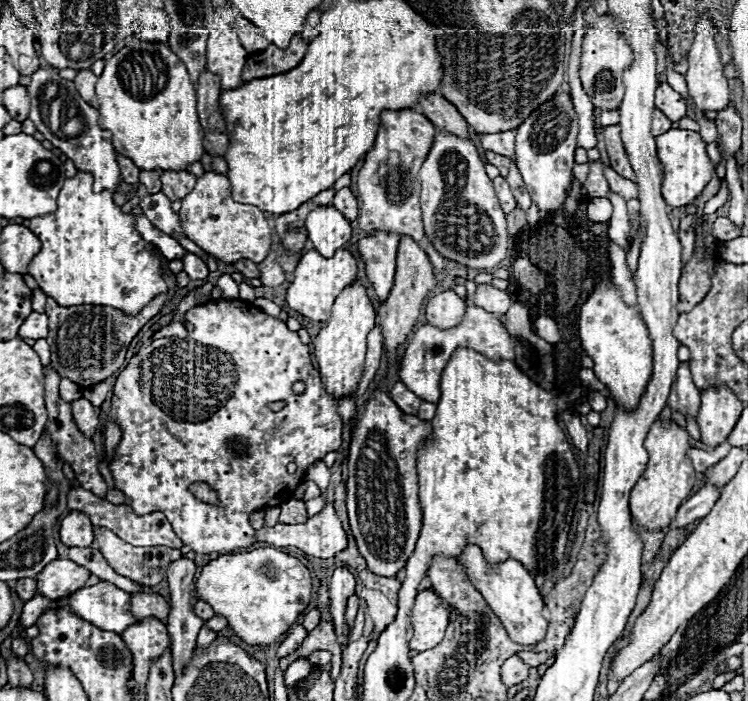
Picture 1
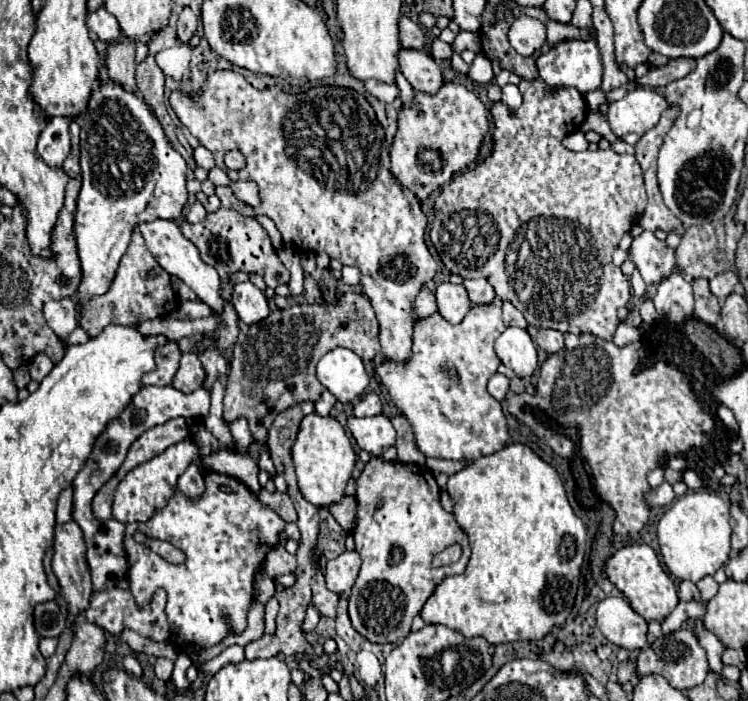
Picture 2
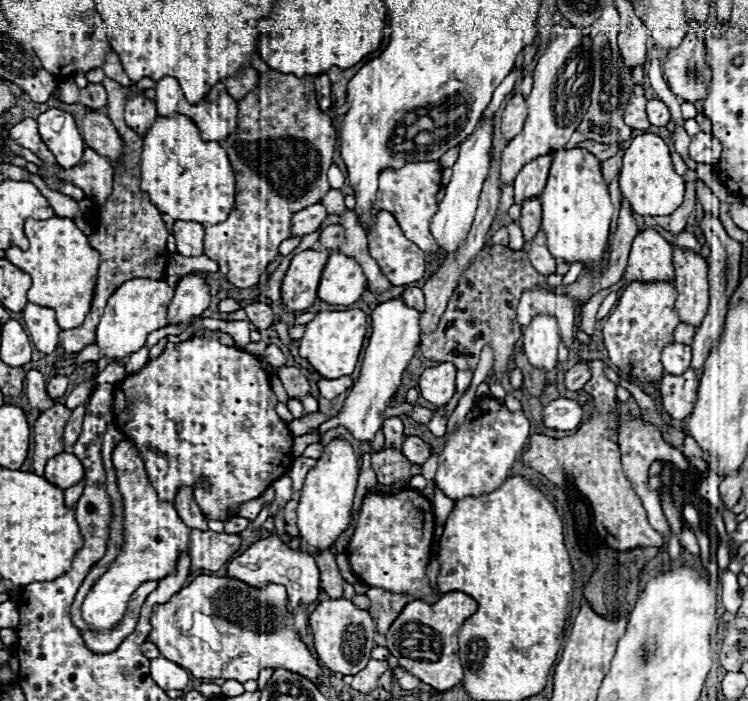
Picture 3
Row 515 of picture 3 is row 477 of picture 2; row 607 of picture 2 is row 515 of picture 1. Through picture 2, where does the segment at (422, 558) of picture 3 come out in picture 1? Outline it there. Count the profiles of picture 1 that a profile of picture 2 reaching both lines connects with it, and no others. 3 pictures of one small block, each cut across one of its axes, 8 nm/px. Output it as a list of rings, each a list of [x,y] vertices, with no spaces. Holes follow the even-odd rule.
[[[374,392],[352,428],[348,454],[348,518],[368,570],[394,578],[408,562],[422,530],[418,498],[418,450],[432,436],[432,424],[404,414],[384,392]]]

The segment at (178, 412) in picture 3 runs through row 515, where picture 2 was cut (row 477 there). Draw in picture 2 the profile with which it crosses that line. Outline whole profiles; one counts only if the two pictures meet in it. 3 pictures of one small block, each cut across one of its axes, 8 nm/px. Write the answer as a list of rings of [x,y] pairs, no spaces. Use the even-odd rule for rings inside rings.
[[[208,472],[204,478],[204,492],[198,500],[186,496],[184,492],[174,492],[174,496],[166,502],[166,508],[160,508],[154,512],[154,516],[146,522],[126,524],[124,534],[124,550],[128,558],[128,574],[126,580],[130,584],[130,592],[138,604],[138,608],[146,608],[152,600],[152,594],[156,588],[164,588],[168,592],[168,604],[166,604],[166,620],[170,624],[170,642],[176,648],[178,654],[182,652],[194,652],[202,648],[210,648],[214,644],[220,644],[226,634],[232,630],[234,634],[242,634],[246,628],[248,610],[254,602],[254,582],[256,576],[264,570],[266,554],[280,544],[280,534],[286,528],[286,522],[268,506],[264,506],[254,492],[250,492],[248,486],[244,486],[238,478]],[[226,484],[232,488],[232,494],[220,492],[220,486]],[[140,530],[150,540],[164,540],[176,546],[186,554],[186,560],[182,564],[170,564],[168,560],[160,558],[156,552],[152,552],[148,546],[142,546],[134,542],[132,534]],[[224,616],[230,616],[232,622],[224,622]]]

